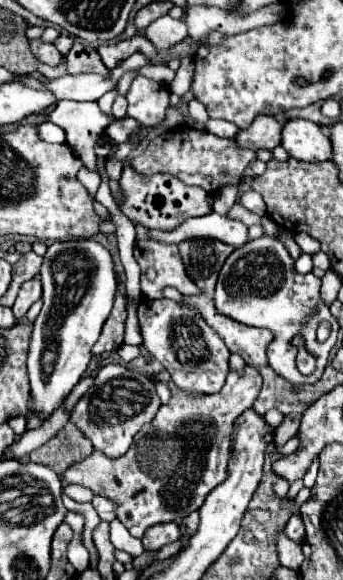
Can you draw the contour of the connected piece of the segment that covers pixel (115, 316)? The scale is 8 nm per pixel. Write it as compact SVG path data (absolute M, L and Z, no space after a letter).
M115 296L115 306L103 326L103 332L99 340L93 346L93 354L103 354L117 350L123 344L123 332L125 332L125 318L127 318L127 300L125 296Z

